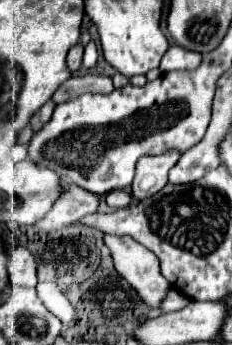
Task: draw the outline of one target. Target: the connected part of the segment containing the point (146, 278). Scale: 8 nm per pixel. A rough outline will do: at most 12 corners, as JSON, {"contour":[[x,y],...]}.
{"contour":[[105,234],[117,274],[145,306],[171,290],[159,258],[127,236]]}

